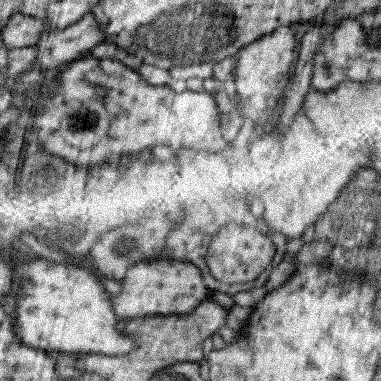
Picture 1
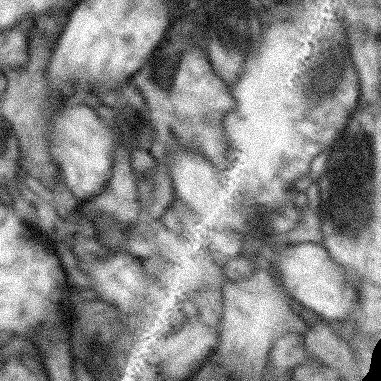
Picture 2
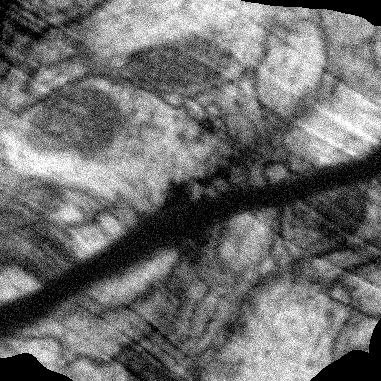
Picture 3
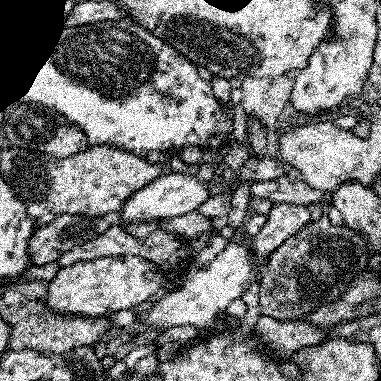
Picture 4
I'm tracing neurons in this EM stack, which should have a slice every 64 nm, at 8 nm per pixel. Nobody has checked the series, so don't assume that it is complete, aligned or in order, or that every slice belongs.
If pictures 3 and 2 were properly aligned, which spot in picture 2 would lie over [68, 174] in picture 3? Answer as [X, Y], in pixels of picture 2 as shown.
[259, 59]

